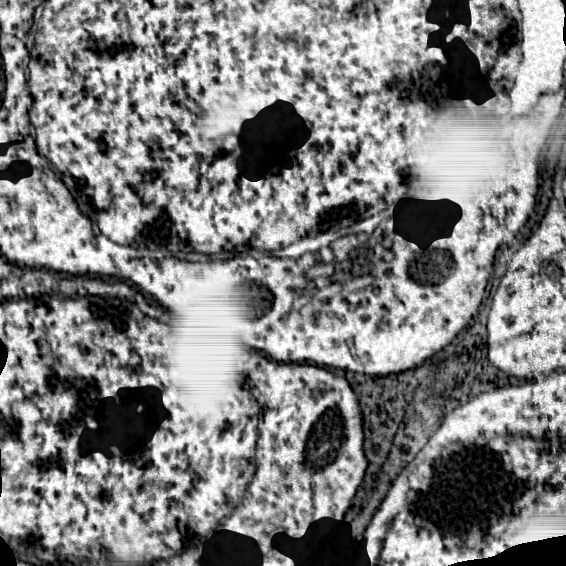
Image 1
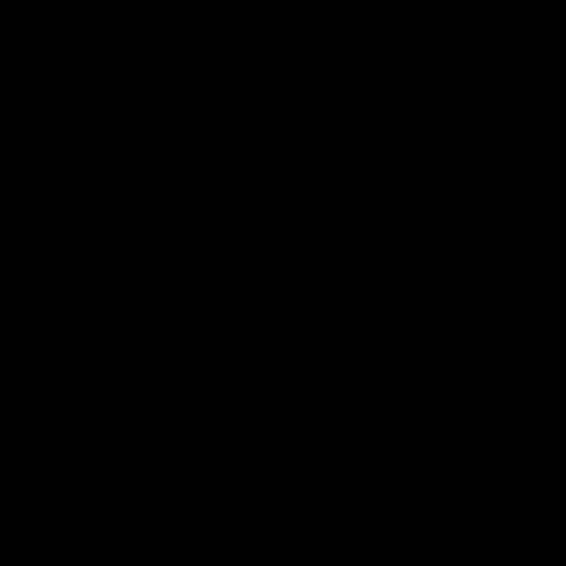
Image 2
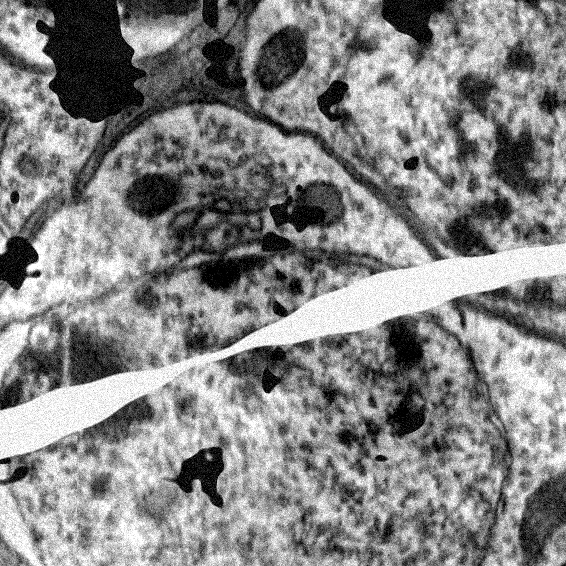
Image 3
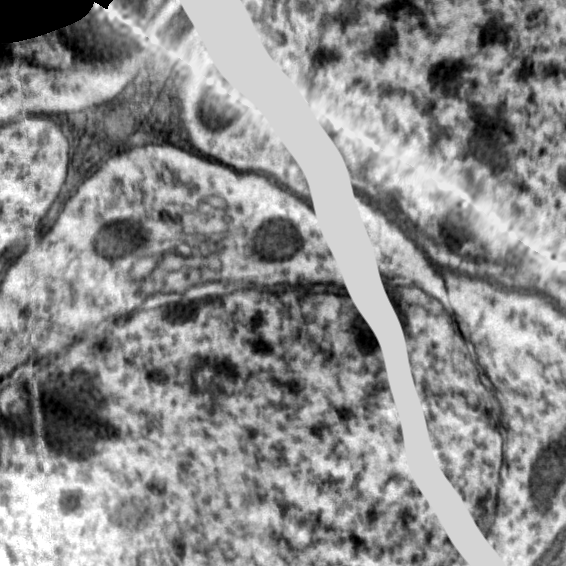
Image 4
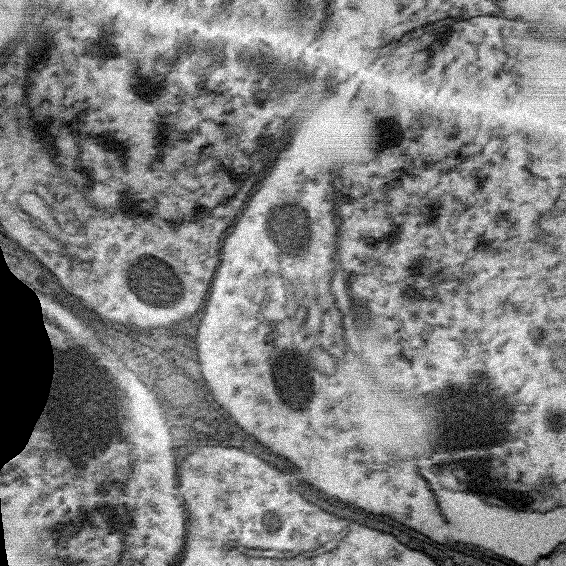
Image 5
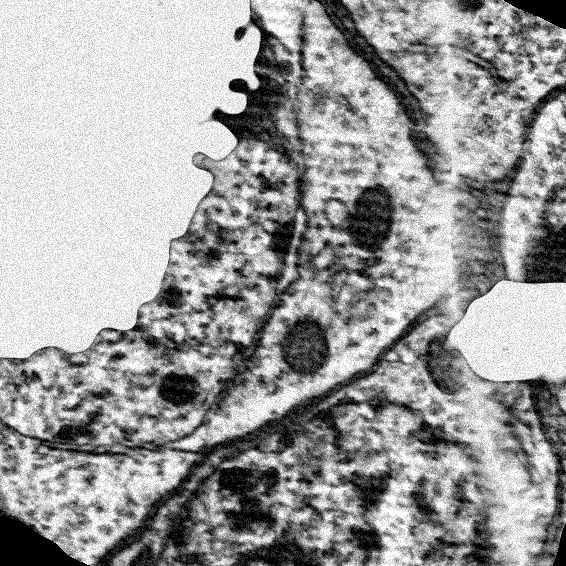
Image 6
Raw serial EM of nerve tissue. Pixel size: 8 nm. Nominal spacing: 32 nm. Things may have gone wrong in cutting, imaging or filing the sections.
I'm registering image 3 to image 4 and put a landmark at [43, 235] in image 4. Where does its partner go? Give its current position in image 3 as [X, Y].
[79, 189]

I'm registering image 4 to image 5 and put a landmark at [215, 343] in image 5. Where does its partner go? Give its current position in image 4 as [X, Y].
[162, 162]

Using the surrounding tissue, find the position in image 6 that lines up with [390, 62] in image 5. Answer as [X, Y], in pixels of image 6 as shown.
[122, 438]

